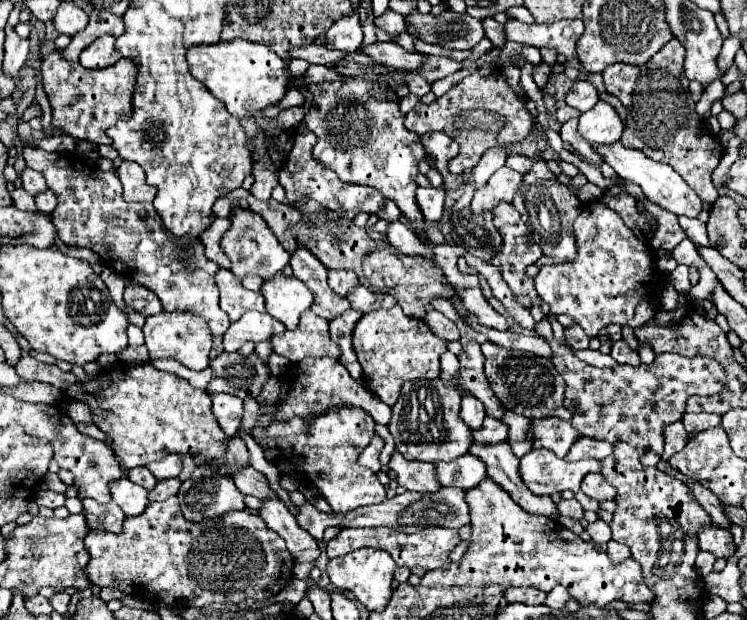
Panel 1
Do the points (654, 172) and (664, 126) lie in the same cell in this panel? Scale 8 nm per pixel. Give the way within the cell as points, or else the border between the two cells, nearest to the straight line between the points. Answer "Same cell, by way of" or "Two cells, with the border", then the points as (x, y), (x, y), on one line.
Two cells, with the border (620, 141), (620, 144), (643, 152), (644, 156), (650, 157), (653, 161), (671, 165), (698, 192), (703, 202), (703, 210)

